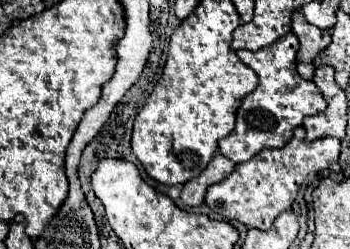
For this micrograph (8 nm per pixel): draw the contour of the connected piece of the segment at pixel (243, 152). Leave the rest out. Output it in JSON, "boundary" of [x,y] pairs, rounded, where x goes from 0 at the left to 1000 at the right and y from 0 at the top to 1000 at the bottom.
{"boundary":[[[820,133],[769,189],[734,205],[677,205],[683,237],[734,293],[740,341],[694,398],[689,430],[677,438],[677,494],[666,534],[626,566],[626,606],[666,655],[700,655],[734,622],[734,606],[763,590],[809,590],[837,550],[837,518],[854,510],[877,462],[906,462],[934,430],[911,349],[894,325],[854,309],[843,277],[849,197],[849,149],[837,133]]]}

